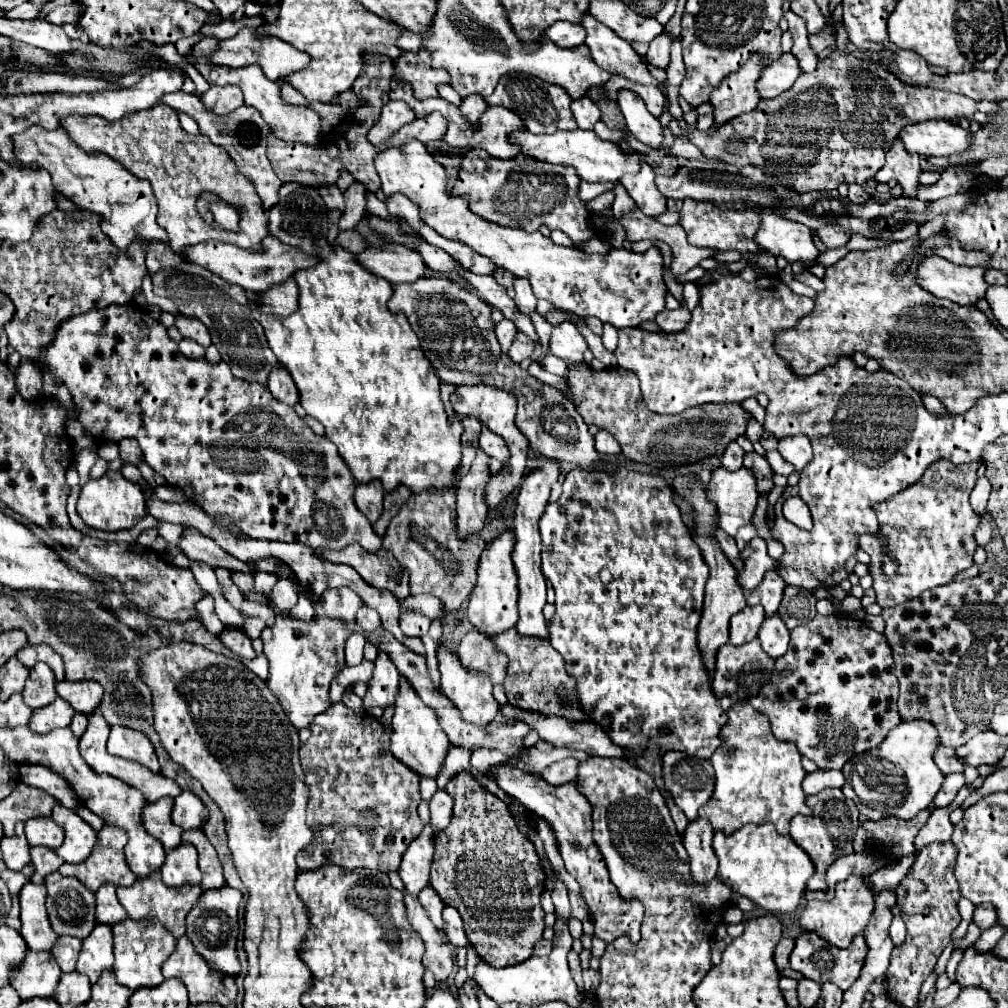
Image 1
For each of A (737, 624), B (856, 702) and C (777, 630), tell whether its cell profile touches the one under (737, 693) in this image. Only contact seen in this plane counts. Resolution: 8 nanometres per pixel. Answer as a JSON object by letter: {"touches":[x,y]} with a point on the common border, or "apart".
{"A":{"touches":[741,644]},"B":{"touches":[765,684]},"C":{"touches":[764,649]}}

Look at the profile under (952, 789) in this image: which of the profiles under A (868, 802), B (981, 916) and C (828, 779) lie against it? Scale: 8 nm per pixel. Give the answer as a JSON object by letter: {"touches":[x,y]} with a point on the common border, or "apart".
{"A":{"touches":[938,791]},"B":"apart","C":"apart"}

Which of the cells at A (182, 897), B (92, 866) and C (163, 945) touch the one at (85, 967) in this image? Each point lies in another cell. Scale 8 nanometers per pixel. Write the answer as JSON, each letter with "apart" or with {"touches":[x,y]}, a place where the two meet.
{"A":"apart","B":"apart","C":{"touches":[112,947]}}

